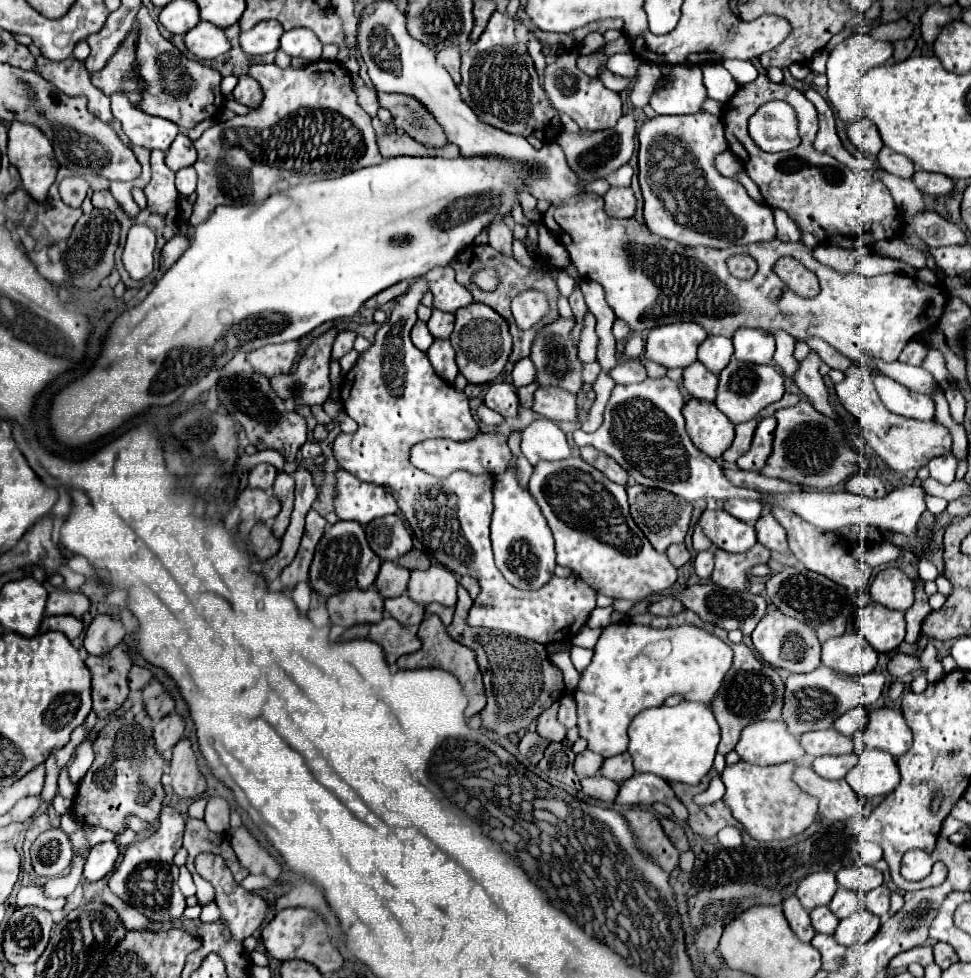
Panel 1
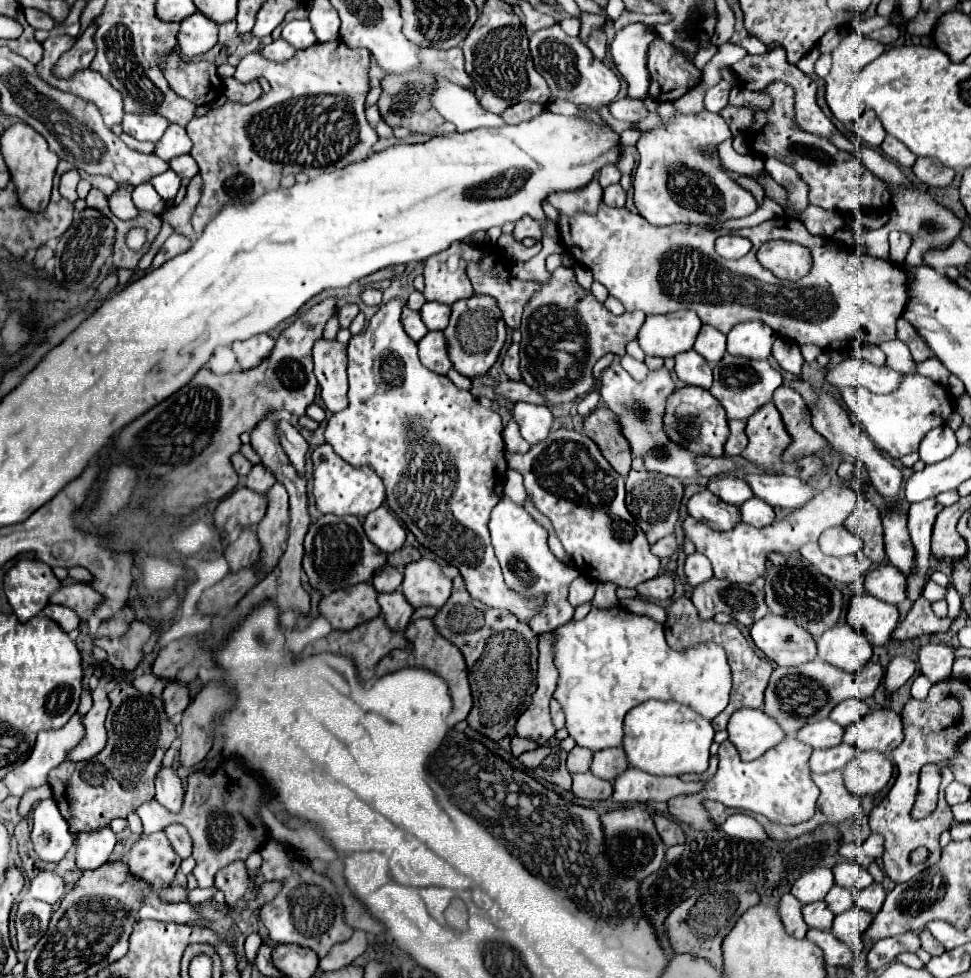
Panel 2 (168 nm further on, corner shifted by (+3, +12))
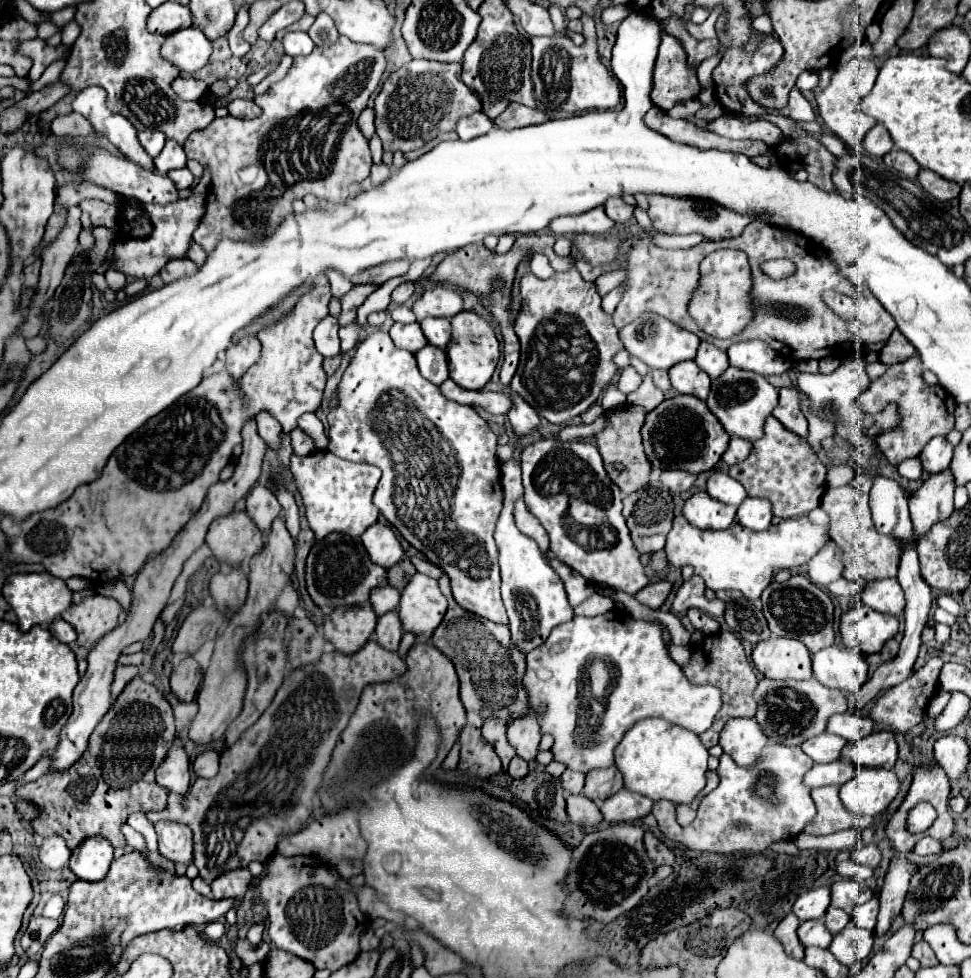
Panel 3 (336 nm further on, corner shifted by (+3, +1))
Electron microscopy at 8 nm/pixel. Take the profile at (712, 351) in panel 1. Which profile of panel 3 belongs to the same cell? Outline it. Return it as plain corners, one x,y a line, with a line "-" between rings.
702,341
698,347
698,355
696,355
696,365
706,371
710,375
710,379
720,377
726,369
728,369
728,355
726,351
714,347
708,341

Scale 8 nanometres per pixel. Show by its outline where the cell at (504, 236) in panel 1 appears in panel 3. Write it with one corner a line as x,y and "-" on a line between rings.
572,267
568,273
554,273
550,279
546,279
546,281
542,281
542,279
538,279
534,273
524,273
522,275
522,279
520,279
520,293
522,293
522,311
520,311
520,315
518,315
518,319
516,319
516,325
514,325
514,331
516,331
516,335
518,335
518,339
520,339
520,345
522,345
522,349
520,349
520,363
518,363
518,371
516,371
516,375
514,375
514,379
512,379
512,385
510,385
510,389
514,391
514,393
518,393
524,401
528,401
534,409
536,409
536,413
540,415
540,417
544,417
544,419
548,419
550,423
554,423
554,425
568,425
576,415
582,415
592,403
596,403
596,399
600,397
600,393
604,391
604,387
616,377
616,365
612,363
612,355
614,353
618,353
620,349
624,349
624,345
622,345
622,341
620,341
620,335
618,335
618,329
614,327
614,323
612,323
612,317
610,315
606,315
604,311
602,311
602,307
600,307
600,295
596,293
596,285
594,283
586,283
582,277
580,277
580,273
576,271
576,267

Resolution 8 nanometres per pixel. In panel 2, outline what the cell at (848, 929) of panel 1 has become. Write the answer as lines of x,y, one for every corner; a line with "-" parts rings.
856,904
846,910
844,914
838,914
834,918
834,926
832,926
832,934
848,944
850,948
860,944
860,936
868,930
868,926
872,924
872,914
864,912
862,908
856,908

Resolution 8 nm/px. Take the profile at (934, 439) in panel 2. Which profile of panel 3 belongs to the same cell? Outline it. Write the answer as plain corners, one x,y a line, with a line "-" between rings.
936,437
932,439
924,451
920,453
920,461
922,461
922,469
930,475
942,473
948,469
950,461
952,461
952,445
946,437

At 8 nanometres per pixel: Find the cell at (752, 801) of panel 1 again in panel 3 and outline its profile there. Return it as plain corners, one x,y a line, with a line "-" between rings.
768,745
764,755
752,767
738,767
730,755
720,757
718,775
720,785
708,793
698,807
696,819
688,827
676,823
676,807
672,801
658,801
654,817
662,833
700,852
734,853
734,851
762,851
780,839
794,839
816,815
810,787
804,785
804,775
812,767
812,759
800,747

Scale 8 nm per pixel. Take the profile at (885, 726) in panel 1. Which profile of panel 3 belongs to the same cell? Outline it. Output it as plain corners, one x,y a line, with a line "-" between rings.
878,731
860,741
852,741
842,751
842,761
858,767
892,769
898,757
898,743
892,731

